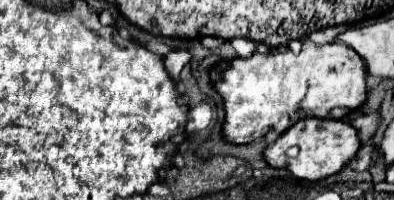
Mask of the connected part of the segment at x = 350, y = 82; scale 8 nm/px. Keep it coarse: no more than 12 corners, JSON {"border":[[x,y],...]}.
{"border":[[332,42],[228,60],[222,136],[248,144],[366,100]]}

